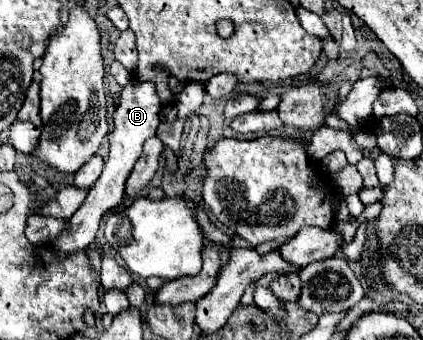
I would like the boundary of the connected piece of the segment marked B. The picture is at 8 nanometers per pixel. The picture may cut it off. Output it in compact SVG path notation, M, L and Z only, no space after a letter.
M130 80L128 86L124 86L122 90L122 100L114 110L114 130L110 134L110 156L104 164L104 170L98 178L98 182L90 188L86 200L82 202L82 206L68 218L66 228L56 236L56 240L52 240L54 252L60 258L66 258L78 250L84 250L88 244L94 242L98 226L100 226L100 218L108 212L114 210L122 198L124 198L124 186L126 180L136 164L136 160L140 158L142 152L142 144L144 140L152 138L156 134L156 128L160 124L158 120L160 114L160 100L156 96L154 84L152 82L134 82Z

